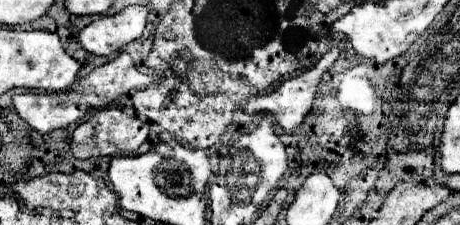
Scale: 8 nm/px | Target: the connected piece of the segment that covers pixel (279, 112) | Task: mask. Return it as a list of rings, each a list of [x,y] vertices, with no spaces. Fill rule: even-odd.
[[[337,48],[329,50],[327,54],[321,56],[321,60],[319,60],[313,68],[305,70],[305,72],[299,74],[299,76],[293,76],[291,80],[285,80],[285,82],[283,82],[277,90],[273,90],[271,94],[263,94],[263,96],[251,98],[249,102],[243,104],[243,110],[245,110],[247,114],[273,114],[275,120],[279,122],[279,126],[281,126],[285,132],[293,132],[293,130],[305,120],[305,116],[309,114],[311,104],[313,104],[313,98],[315,98],[315,92],[317,92],[317,84],[319,84],[323,72],[327,72],[327,70],[333,66],[333,62],[335,62],[337,56],[339,56],[339,50],[337,50]]]

